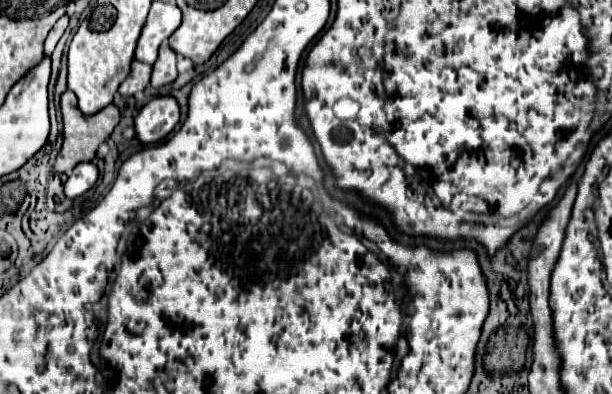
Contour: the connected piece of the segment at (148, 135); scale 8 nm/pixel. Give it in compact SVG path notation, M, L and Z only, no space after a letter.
M172 96L152 98L136 116L134 130L142 144L154 144L166 138L180 120L178 102Z

